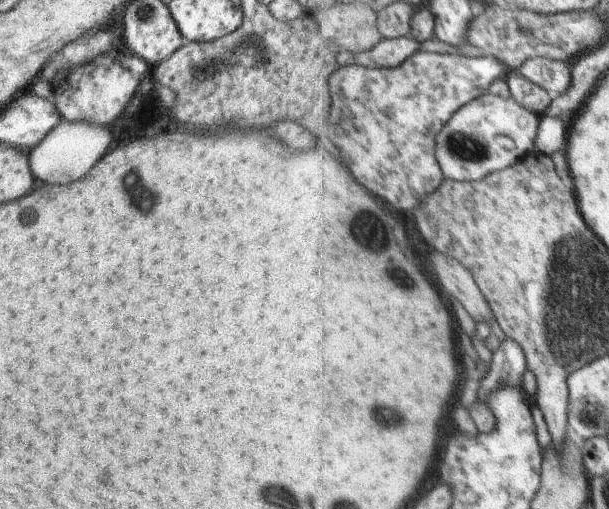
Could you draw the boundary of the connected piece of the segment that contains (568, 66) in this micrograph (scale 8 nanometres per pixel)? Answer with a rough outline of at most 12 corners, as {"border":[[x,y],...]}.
{"border":[[534,58],[520,70],[558,99],[571,88],[572,63]]}

